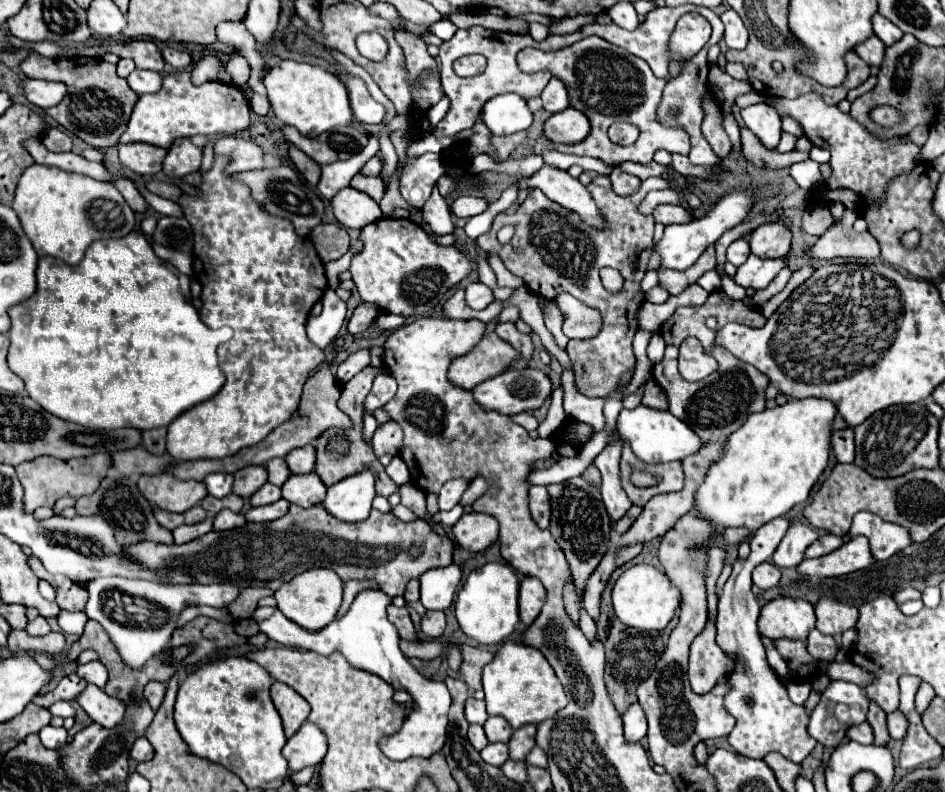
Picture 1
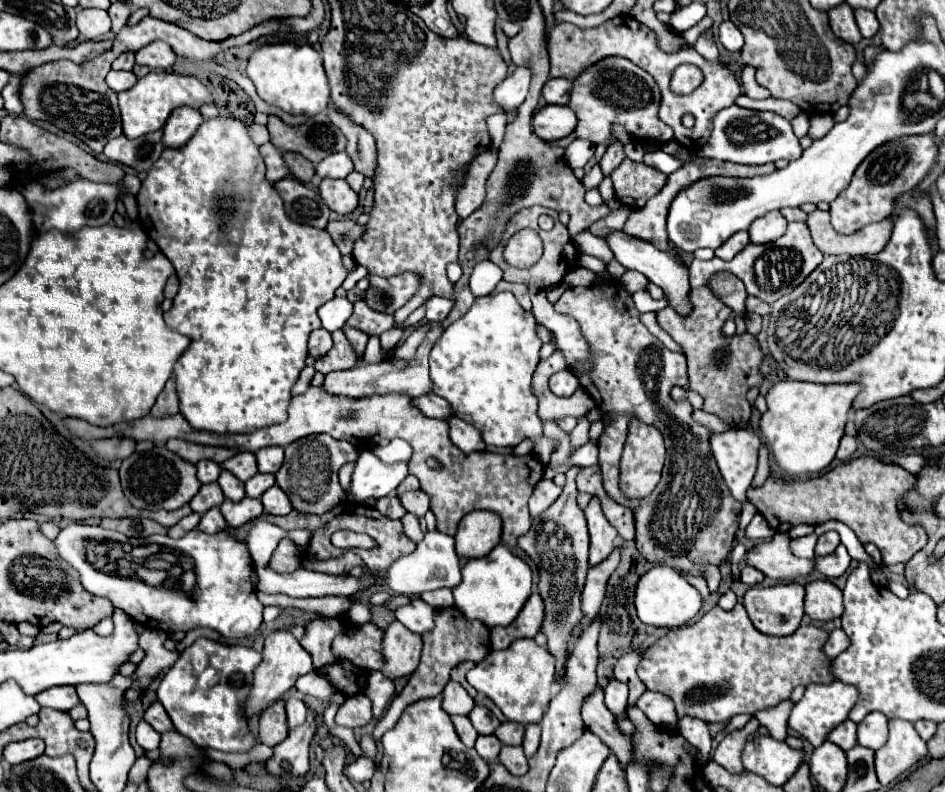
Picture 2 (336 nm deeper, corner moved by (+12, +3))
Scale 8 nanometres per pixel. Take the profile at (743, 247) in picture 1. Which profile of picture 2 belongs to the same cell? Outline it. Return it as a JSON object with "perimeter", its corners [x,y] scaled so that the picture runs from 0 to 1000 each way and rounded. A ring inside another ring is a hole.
{"perimeter":[[[783,292],[783,294],[775,297],[766,309],[762,309],[762,312],[758,314],[758,324],[766,327],[766,330],[777,327],[777,322],[783,319],[792,307],[794,307],[794,302],[792,302],[792,292]]]}

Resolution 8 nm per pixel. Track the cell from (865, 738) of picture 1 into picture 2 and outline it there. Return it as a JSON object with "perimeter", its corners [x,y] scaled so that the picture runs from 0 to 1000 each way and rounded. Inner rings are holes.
{"perimeter":[[[895,908],[893,913],[889,913],[887,918],[883,918],[883,920],[878,923],[876,936],[885,938],[885,941],[887,941],[889,946],[893,946],[893,948],[902,946],[902,943],[906,941],[906,913],[899,910],[899,908]]]}

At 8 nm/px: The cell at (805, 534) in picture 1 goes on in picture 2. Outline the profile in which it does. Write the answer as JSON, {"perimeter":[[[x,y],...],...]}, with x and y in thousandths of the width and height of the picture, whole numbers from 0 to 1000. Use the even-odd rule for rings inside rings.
{"perimeter":[[[853,676],[853,678],[847,678],[847,681],[838,681],[836,691],[838,691],[838,698],[842,703],[851,703],[851,706],[861,706],[861,688],[863,688],[863,681],[866,676]]]}

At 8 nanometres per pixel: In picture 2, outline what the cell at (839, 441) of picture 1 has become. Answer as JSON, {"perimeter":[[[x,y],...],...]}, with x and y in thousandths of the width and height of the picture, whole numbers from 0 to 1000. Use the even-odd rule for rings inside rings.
{"perimeter":[[[893,549],[891,552],[891,557],[889,557],[889,564],[887,564],[887,572],[885,572],[885,577],[889,580],[889,582],[893,582],[893,580],[897,580],[904,569],[906,569],[906,554],[904,552],[897,552],[897,549]]]}

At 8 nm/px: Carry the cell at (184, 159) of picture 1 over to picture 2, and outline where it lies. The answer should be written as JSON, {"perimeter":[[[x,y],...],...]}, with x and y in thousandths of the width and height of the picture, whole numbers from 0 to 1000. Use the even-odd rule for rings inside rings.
{"perimeter":[[[186,135],[176,158],[174,158],[174,183],[176,186],[193,186],[205,168],[207,163],[212,160],[214,155],[214,145],[212,140],[203,138],[203,135]]]}

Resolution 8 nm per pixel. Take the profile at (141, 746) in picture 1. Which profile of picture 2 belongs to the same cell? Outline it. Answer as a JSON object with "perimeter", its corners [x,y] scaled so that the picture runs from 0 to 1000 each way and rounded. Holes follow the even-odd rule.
{"perimeter":[[[148,910],[146,918],[144,918],[144,936],[146,941],[150,941],[154,948],[161,948],[161,946],[167,946],[169,941],[169,926],[163,923],[161,915],[157,915],[154,910]]]}

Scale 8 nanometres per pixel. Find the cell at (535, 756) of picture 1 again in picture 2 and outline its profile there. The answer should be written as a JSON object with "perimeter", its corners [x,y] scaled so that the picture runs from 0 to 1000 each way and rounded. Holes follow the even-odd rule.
{"perimeter":[[[557,915],[557,931],[554,931],[554,951],[557,956],[563,956],[571,941],[571,915]]]}

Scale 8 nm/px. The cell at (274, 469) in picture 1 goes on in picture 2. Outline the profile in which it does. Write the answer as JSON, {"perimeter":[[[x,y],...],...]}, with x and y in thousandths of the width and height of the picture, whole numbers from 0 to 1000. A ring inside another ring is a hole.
{"perimeter":[[[256,569],[252,572],[250,577],[241,580],[235,585],[235,592],[243,595],[246,600],[254,602],[254,607],[262,607],[265,602],[269,602],[273,597],[273,590],[271,590],[271,577],[267,569]]]}

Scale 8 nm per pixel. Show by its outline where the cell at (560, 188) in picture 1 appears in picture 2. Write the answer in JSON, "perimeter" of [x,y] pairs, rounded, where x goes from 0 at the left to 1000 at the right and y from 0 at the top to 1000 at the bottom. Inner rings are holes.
{"perimeter":[[[656,292],[648,294],[641,299],[641,307],[646,309],[646,314],[650,317],[650,324],[656,330],[656,335],[660,335],[662,340],[675,342],[679,347],[684,347],[690,357],[694,357],[703,372],[705,380],[711,390],[715,390],[715,395],[720,395],[722,400],[728,400],[732,395],[732,383],[730,383],[730,352],[728,352],[728,337],[722,327],[713,324],[707,317],[698,317],[692,309],[686,309],[684,304],[673,304],[673,299],[665,299]]]}

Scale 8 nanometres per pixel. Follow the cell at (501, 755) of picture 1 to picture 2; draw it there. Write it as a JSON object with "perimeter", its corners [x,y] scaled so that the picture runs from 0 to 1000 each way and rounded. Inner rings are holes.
{"perimeter":[[[508,928],[508,931],[504,933],[504,941],[502,941],[502,943],[504,943],[504,948],[508,951],[510,958],[514,958],[516,963],[521,963],[521,961],[527,958],[531,938],[529,938],[523,928]]]}

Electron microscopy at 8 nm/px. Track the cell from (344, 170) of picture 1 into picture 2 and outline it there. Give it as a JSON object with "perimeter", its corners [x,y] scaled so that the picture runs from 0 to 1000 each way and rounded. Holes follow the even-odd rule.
{"perimeter":[[[351,193],[343,203],[334,208],[334,221],[341,223],[351,223],[351,226],[366,226],[368,218],[375,216],[372,201],[366,193]]]}

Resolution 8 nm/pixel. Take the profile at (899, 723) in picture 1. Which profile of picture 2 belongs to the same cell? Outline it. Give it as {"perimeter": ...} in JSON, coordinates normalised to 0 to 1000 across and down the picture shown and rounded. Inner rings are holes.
{"perimeter":[[[925,898],[925,900],[919,900],[912,913],[908,913],[908,941],[927,948],[938,938],[938,931],[940,931],[938,903]]]}

